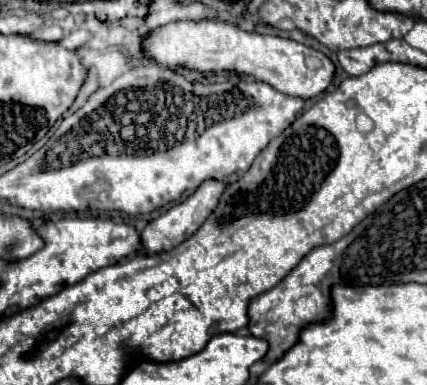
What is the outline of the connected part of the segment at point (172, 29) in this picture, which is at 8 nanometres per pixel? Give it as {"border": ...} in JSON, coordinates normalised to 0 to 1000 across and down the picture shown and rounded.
{"border":[[[527,55],[396,60],[386,70],[354,81],[340,96],[340,132],[358,158],[396,179],[415,179],[433,169],[471,190],[518,184],[518,179],[555,184],[607,205],[667,247],[705,252],[705,257],[742,252],[780,216],[785,200],[785,169],[752,132],[649,91],[578,86]]]}

